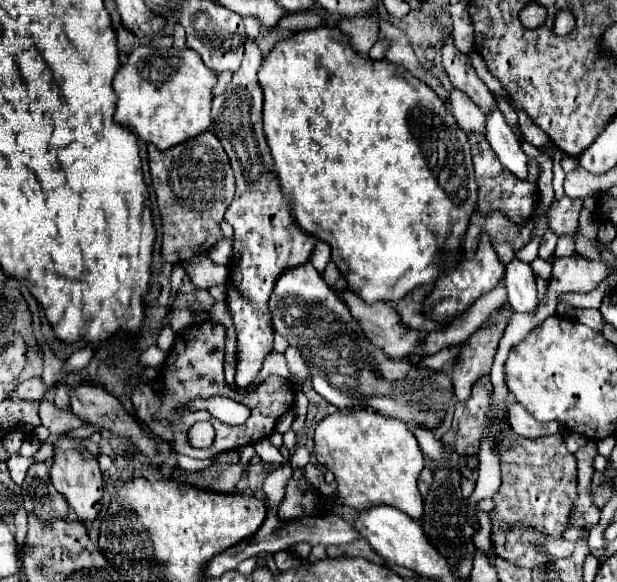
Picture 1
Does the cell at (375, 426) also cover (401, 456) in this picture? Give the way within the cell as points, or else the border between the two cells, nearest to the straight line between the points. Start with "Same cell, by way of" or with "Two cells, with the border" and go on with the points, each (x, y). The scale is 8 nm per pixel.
Same cell, by way of (383, 426)

